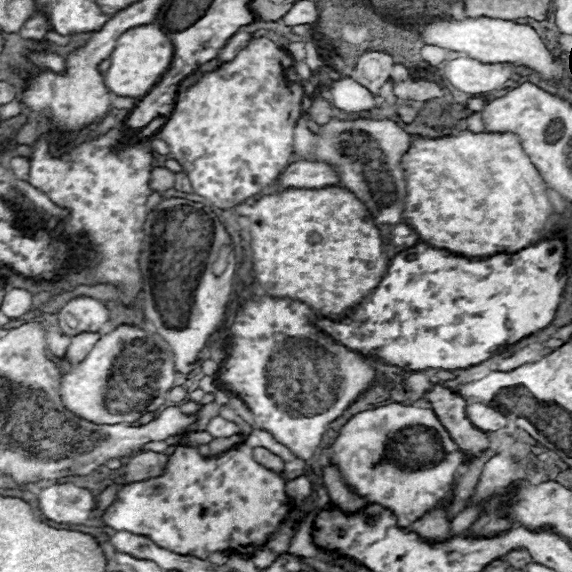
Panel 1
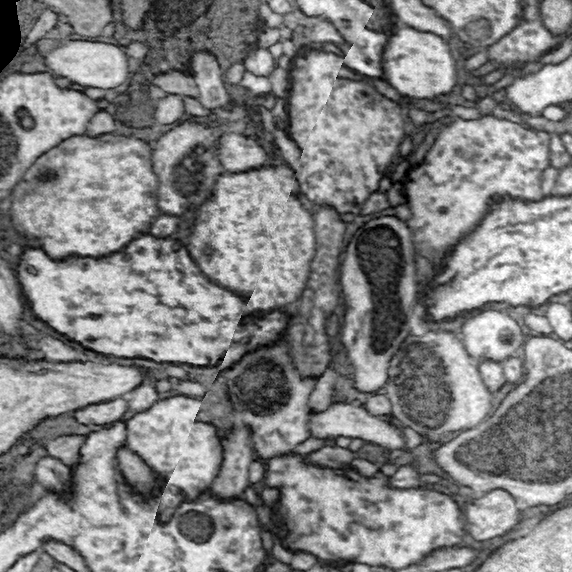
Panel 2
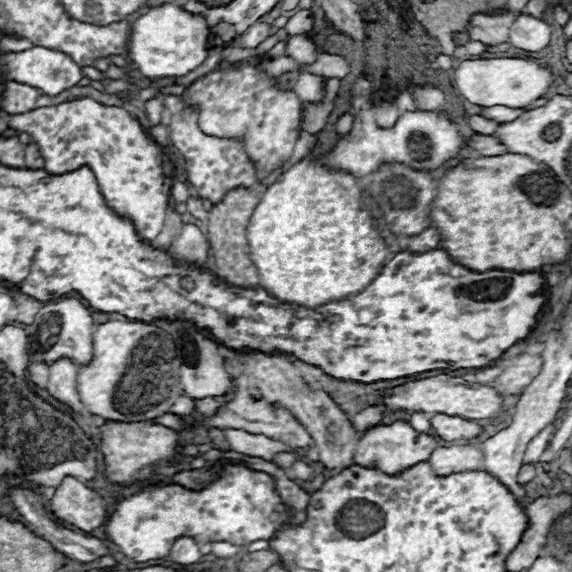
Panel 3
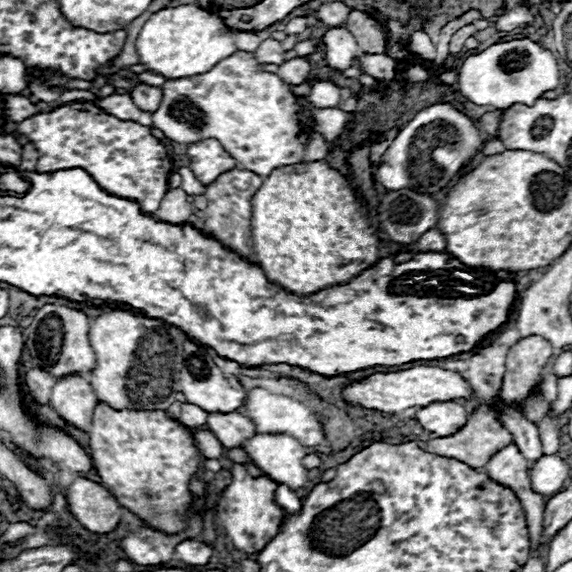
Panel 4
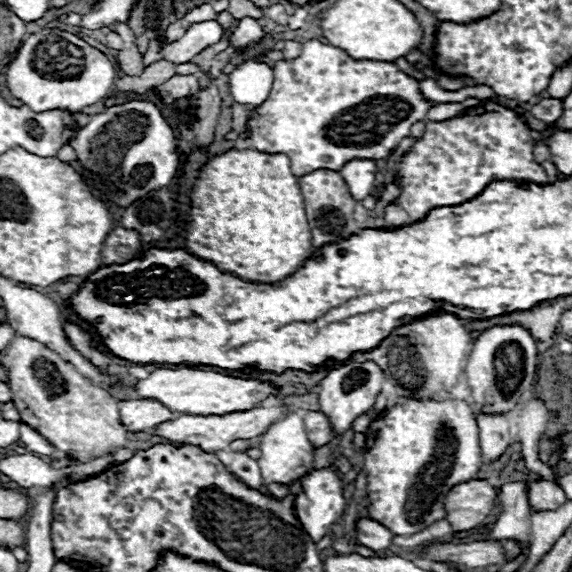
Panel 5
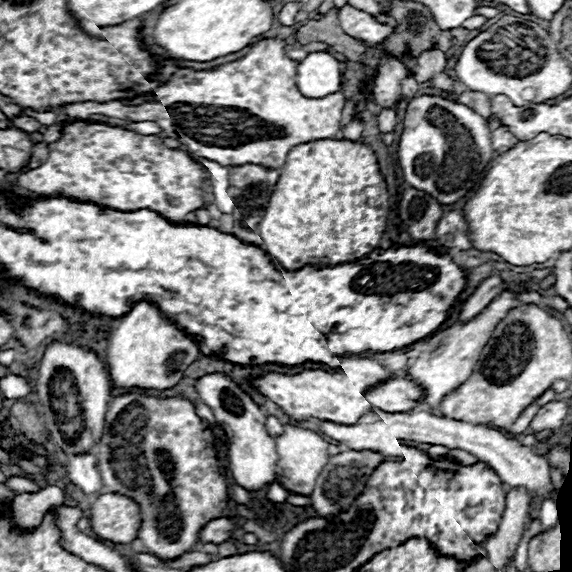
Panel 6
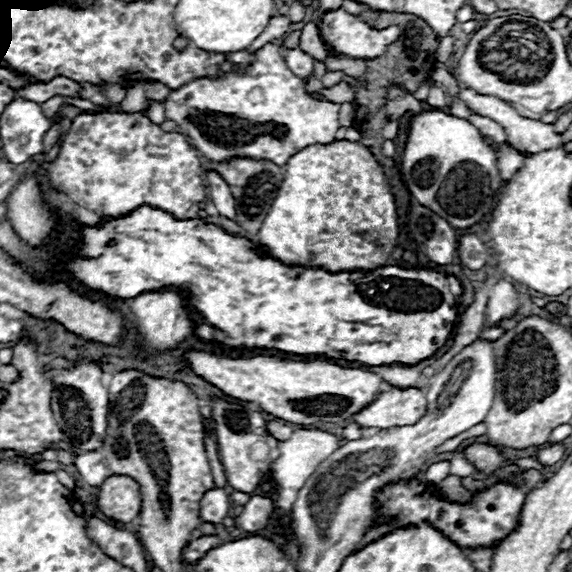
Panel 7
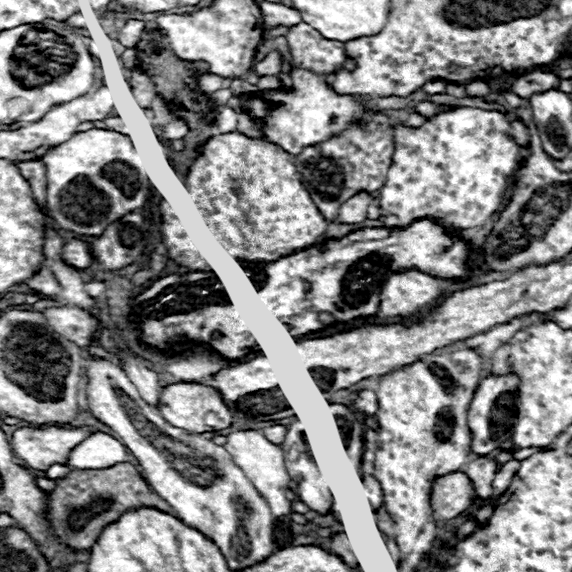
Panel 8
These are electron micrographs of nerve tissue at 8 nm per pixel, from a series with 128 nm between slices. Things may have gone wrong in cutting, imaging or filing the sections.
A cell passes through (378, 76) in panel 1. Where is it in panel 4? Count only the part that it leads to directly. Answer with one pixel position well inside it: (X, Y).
(435, 147)

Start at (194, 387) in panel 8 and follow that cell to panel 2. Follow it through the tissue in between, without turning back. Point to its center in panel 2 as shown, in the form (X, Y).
(103, 413)

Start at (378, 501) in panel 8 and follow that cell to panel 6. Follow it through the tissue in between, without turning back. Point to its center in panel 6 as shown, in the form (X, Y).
(221, 530)

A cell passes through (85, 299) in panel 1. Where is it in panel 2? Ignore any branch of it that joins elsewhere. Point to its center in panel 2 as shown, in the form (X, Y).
(491, 336)

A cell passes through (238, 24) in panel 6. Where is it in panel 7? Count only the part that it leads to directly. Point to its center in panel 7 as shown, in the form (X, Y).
(223, 14)

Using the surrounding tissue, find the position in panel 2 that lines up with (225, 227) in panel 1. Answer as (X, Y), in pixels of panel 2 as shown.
(342, 237)

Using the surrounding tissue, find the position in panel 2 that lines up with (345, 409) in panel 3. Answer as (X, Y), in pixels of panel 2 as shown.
(223, 416)

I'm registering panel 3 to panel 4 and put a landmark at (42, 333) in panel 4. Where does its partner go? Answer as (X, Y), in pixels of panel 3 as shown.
(40, 341)

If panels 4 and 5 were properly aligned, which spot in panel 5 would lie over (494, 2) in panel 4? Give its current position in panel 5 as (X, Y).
(82, 2)

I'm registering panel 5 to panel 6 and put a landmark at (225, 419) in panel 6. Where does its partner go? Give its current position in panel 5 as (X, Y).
(353, 414)

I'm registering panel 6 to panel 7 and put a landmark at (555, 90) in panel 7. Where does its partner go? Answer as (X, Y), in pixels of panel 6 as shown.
(555, 86)

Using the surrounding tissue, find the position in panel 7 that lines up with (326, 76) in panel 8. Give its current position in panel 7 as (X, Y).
(252, 84)

